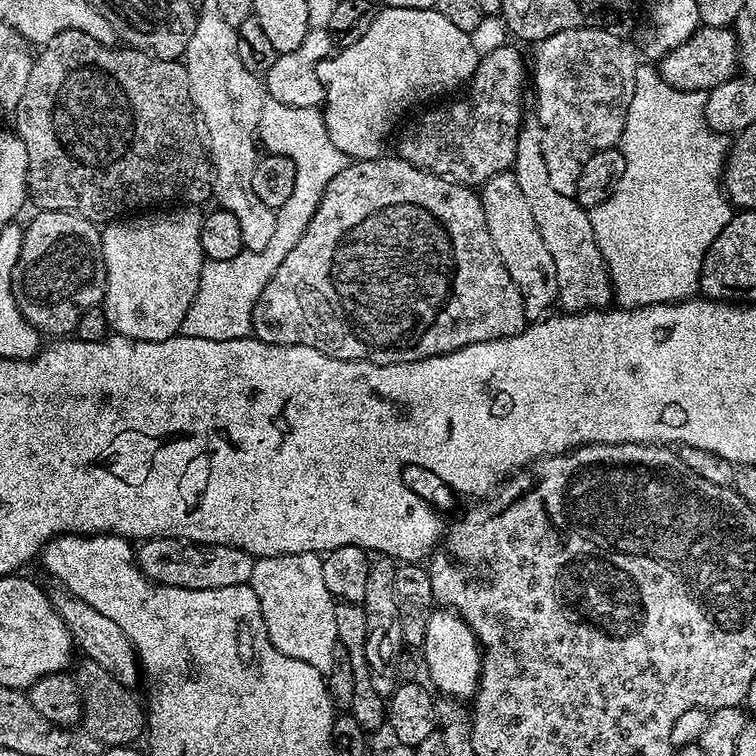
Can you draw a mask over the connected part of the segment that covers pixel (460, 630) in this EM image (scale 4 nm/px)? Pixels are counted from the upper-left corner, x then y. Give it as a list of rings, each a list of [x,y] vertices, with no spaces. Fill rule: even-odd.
[[[455,610],[433,611],[430,622],[426,622],[422,650],[423,667],[428,667],[428,676],[433,684],[431,687],[437,693],[461,702],[467,701],[467,696],[468,699],[475,697],[476,687],[480,684],[480,643],[468,623]]]

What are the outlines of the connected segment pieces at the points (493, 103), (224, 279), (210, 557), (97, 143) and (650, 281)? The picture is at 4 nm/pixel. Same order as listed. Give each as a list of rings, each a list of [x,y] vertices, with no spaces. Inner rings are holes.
[[[510,46],[493,47],[491,52],[481,55],[480,65],[476,67],[476,73],[467,85],[467,92],[465,100],[456,100],[449,108],[432,108],[422,113],[417,120],[409,119],[409,124],[405,123],[399,129],[401,140],[398,155],[423,172],[452,180],[455,184],[479,186],[494,178],[494,174],[509,171],[514,162],[520,126],[526,115],[523,58]]]
[[[271,98],[265,99],[258,140],[263,147],[264,144],[268,147],[265,149],[269,153],[288,156],[290,162],[294,162],[294,191],[277,211],[274,235],[266,250],[245,250],[229,260],[205,259],[198,282],[198,294],[194,294],[194,302],[180,327],[180,332],[190,338],[229,340],[251,333],[252,311],[258,302],[258,294],[266,290],[266,282],[270,282],[272,272],[282,266],[282,258],[286,258],[286,254],[298,246],[298,238],[302,238],[306,226],[310,226],[330,178],[334,178],[334,174],[342,174],[350,162],[350,157],[342,154],[342,150],[330,142],[320,108],[286,106]]]
[[[162,538],[145,540],[135,549],[134,559],[140,572],[156,584],[190,590],[214,590],[251,581],[256,560],[246,550],[225,544],[193,544],[186,540]]]
[[[62,30],[61,33],[54,34],[54,38],[50,38],[47,44],[39,49],[38,55],[32,61],[32,69],[30,70],[30,78],[26,82],[26,90],[22,90],[22,98],[18,102],[14,113],[14,131],[17,136],[22,138],[22,142],[26,146],[26,158],[28,159],[28,194],[31,203],[36,203],[37,209],[45,212],[73,212],[75,216],[81,216],[87,220],[91,220],[97,226],[103,226],[117,218],[123,217],[127,208],[140,208],[143,204],[152,204],[157,200],[160,206],[192,206],[188,204],[200,204],[204,199],[212,196],[212,165],[210,157],[206,151],[206,144],[203,139],[196,140],[196,132],[198,136],[198,128],[194,123],[194,109],[192,106],[192,95],[190,94],[190,82],[188,81],[188,71],[184,68],[180,60],[157,60],[155,56],[149,56],[146,52],[140,52],[137,48],[131,46],[110,46],[103,45],[102,42],[96,42],[90,38],[88,34],[84,34],[79,30]]]
[[[655,67],[636,69],[634,98],[630,98],[618,145],[626,158],[626,174],[622,174],[622,182],[618,182],[614,194],[588,213],[594,238],[612,275],[614,300],[619,307],[631,310],[693,299],[700,292],[702,262],[714,238],[726,230],[733,218],[734,208],[722,183],[730,140],[725,133],[714,131],[704,119],[705,99],[703,92],[687,92],[670,86]]]

